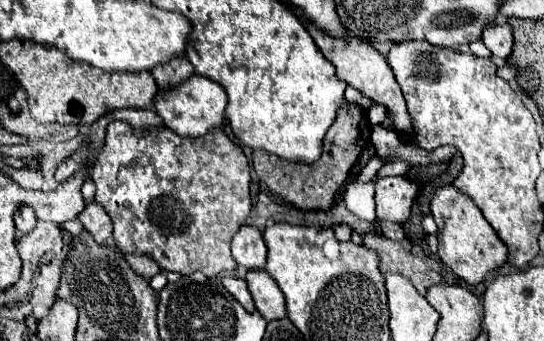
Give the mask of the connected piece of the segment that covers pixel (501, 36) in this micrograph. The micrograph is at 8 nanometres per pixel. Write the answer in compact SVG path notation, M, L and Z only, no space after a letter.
M508 24L490 26L482 34L482 42L492 52L492 56L508 58L510 50L512 50L512 30Z

